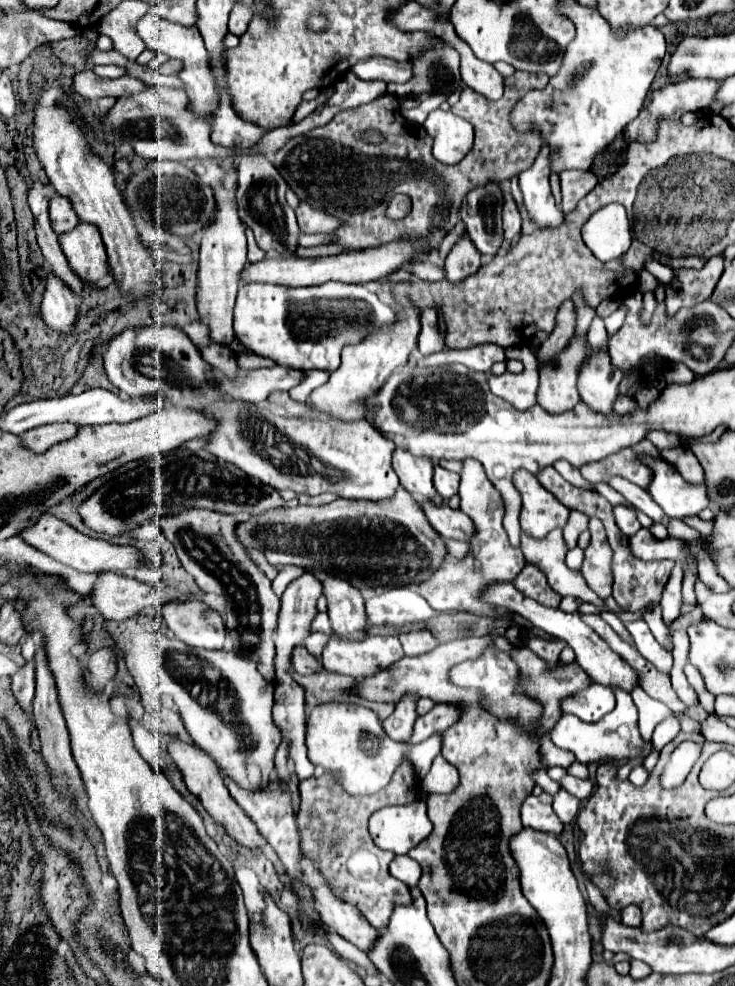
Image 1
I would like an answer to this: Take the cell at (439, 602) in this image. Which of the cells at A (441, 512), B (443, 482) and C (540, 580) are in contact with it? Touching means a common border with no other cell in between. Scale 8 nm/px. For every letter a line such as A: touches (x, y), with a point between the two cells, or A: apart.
A: touches (471, 523)
B: touches (459, 484)
C: touches (519, 572)

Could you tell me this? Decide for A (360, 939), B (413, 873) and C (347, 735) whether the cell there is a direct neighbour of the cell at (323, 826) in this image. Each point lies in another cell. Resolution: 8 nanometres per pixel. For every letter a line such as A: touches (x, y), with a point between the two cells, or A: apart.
A: touches (337, 895)
B: touches (394, 876)
C: touches (375, 792)

